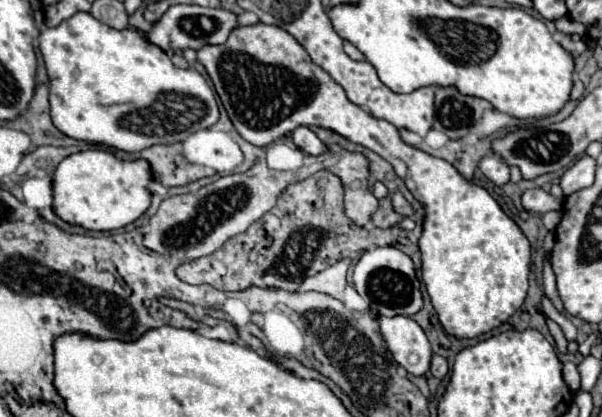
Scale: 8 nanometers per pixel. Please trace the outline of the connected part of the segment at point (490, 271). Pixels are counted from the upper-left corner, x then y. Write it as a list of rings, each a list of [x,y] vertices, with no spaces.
[[[263,23],[237,27],[225,45],[207,45],[197,51],[233,127],[245,141],[265,147],[299,125],[317,125],[333,129],[389,161],[427,211],[419,239],[423,277],[429,277],[423,283],[441,325],[449,335],[463,339],[499,327],[523,305],[527,295],[531,261],[527,237],[483,187],[463,179],[451,163],[403,143],[397,127],[351,103],[343,87],[307,57],[293,35]]]

